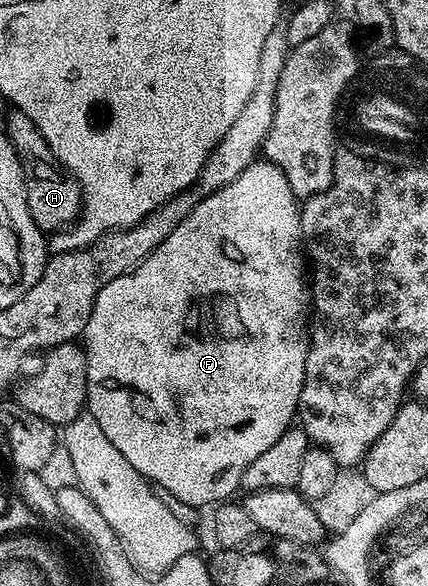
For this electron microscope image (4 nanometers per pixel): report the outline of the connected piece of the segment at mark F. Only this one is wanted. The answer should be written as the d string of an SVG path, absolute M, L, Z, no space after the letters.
M257 160L252 166L245 168L245 172L241 172L241 176L237 176L237 180L233 180L233 184L229 184L225 188L213 192L205 200L201 200L197 204L197 208L193 208L193 212L189 212L189 216L185 216L185 220L181 220L181 224L177 224L177 228L173 228L173 232L169 232L167 239L140 266L133 268L125 276L117 276L117 280L109 280L109 284L105 284L105 288L101 288L101 292L97 292L97 300L93 304L91 315L81 335L81 345L87 351L86 409L93 416L93 420L97 420L97 424L101 424L101 432L105 432L105 436L109 436L111 443L117 447L117 452L121 452L121 456L125 456L125 460L129 460L129 464L133 464L133 468L137 468L137 472L141 472L143 478L150 483L164 487L177 500L181 500L185 504L193 504L196 508L204 508L203 506L211 508L216 504L228 501L234 495L231 493L235 489L237 491L240 489L245 476L245 468L249 468L249 464L253 464L253 460L257 460L257 456L263 455L279 439L281 432L285 432L296 421L301 392L307 375L309 319L313 314L309 274L305 269L305 247L301 241L299 228L300 209L301 206L295 197L295 193L289 188L289 180L285 180L285 172L281 172L281 168L277 168L269 161Z

